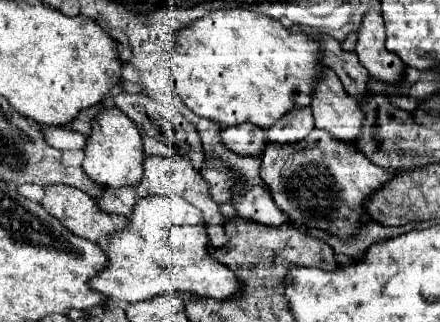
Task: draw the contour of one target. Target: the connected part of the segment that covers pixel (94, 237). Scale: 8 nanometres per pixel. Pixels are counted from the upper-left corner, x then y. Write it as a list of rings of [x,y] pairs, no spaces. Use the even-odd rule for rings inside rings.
[[[50,184],[50,186],[44,186],[44,198],[42,198],[42,206],[54,216],[58,218],[64,228],[68,228],[70,232],[74,232],[76,236],[80,238],[86,238],[86,240],[92,240],[92,242],[100,242],[104,240],[108,234],[116,232],[116,230],[122,230],[126,226],[126,218],[118,216],[118,214],[108,214],[108,212],[102,212],[94,198],[90,198],[88,194],[84,194],[82,190],[78,188],[72,188],[72,186],[66,186],[66,184]]]

